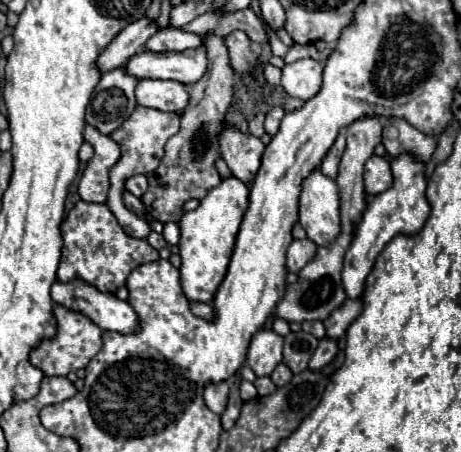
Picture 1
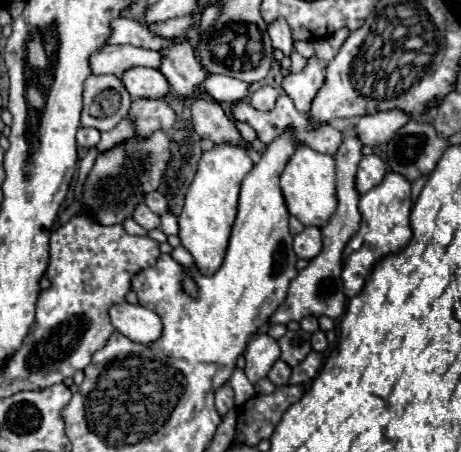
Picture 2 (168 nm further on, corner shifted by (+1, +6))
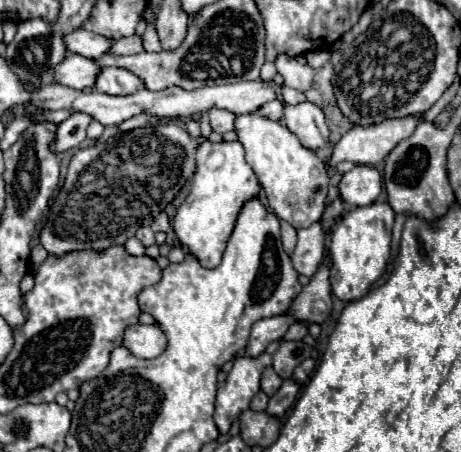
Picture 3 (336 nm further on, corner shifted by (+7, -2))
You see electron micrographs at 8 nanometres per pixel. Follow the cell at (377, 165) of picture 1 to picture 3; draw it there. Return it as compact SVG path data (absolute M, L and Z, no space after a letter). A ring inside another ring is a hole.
M354 166L342 176L338 188L346 206L368 206L382 190L382 176L372 166Z

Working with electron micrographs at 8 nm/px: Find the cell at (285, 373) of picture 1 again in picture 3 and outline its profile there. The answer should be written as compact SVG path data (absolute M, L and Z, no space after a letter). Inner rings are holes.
M268 366L268 368L262 372L262 390L264 390L268 396L272 396L272 394L280 388L280 384L282 384L282 378L274 372L272 366Z

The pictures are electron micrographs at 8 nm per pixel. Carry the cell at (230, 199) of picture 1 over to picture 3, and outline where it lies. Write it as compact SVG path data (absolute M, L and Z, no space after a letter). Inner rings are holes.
M208 114L200 119L201 133L205 137L196 152L196 172L190 182L190 194L178 208L172 228L176 238L204 268L216 268L222 260L226 242L232 234L236 216L242 204L254 196L258 196L260 186L254 170L244 160L244 148L240 142L220 142L214 144L208 139L212 129Z

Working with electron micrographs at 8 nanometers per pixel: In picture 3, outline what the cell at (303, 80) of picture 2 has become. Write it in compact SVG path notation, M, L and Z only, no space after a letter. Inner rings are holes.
M300 102L300 104L284 104L284 122L298 140L310 148L318 150L328 142L328 126L324 120L324 112L314 102Z

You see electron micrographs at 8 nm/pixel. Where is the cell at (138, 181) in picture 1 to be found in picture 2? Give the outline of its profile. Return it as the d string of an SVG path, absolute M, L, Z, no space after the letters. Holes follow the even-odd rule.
M152 192L152 194L146 196L146 206L148 206L154 214L162 216L162 214L168 212L168 198L166 198L162 192Z

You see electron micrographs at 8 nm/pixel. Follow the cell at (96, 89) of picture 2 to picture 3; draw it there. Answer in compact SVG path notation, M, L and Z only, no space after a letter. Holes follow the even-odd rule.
M74 112L70 118L60 122L60 128L56 132L54 150L64 152L70 148L76 148L82 140L86 140L86 130L92 124L92 120L94 118L88 116L86 112Z

